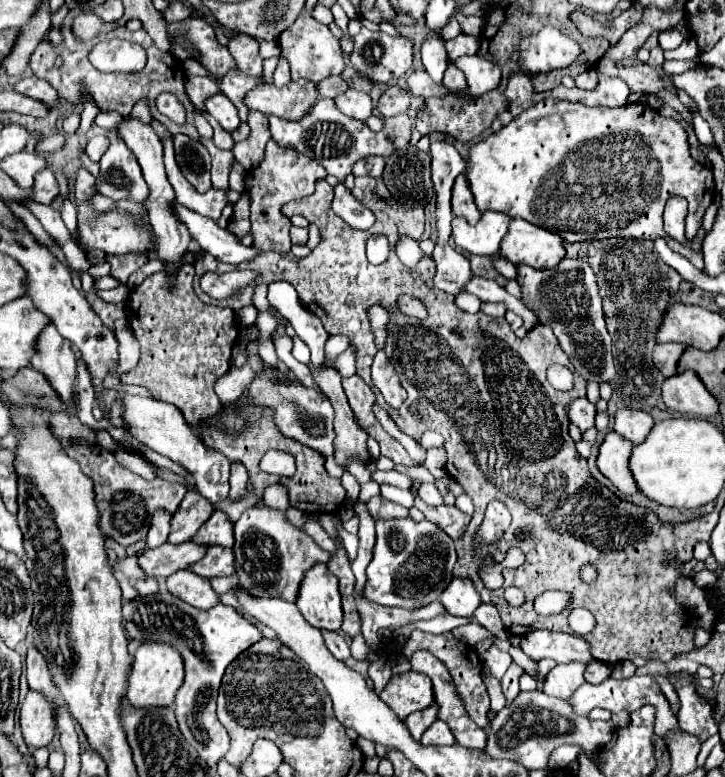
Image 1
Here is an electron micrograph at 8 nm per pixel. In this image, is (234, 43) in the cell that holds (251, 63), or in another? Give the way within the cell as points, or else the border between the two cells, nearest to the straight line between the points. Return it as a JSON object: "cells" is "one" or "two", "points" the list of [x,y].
{"cells":"one","points":[[241,54]]}

